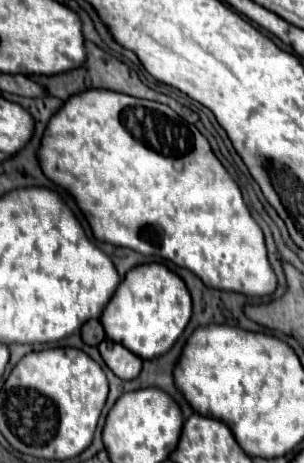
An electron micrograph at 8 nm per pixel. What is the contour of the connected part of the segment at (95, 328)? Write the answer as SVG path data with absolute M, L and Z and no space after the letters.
M94 319L94 321L90 321L90 323L84 323L84 327L82 327L82 341L84 341L86 345L94 345L94 347L96 347L104 337L106 337L106 335L104 335L102 323L100 323L98 319Z

